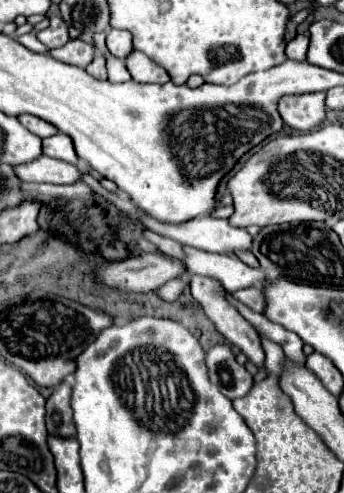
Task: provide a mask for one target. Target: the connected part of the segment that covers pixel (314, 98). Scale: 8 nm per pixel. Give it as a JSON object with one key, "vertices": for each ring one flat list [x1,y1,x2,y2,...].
{"vertices":[[326,92,284,96,278,104,278,112,286,126,308,132,308,130,320,126,326,118,324,98,326,98]]}

